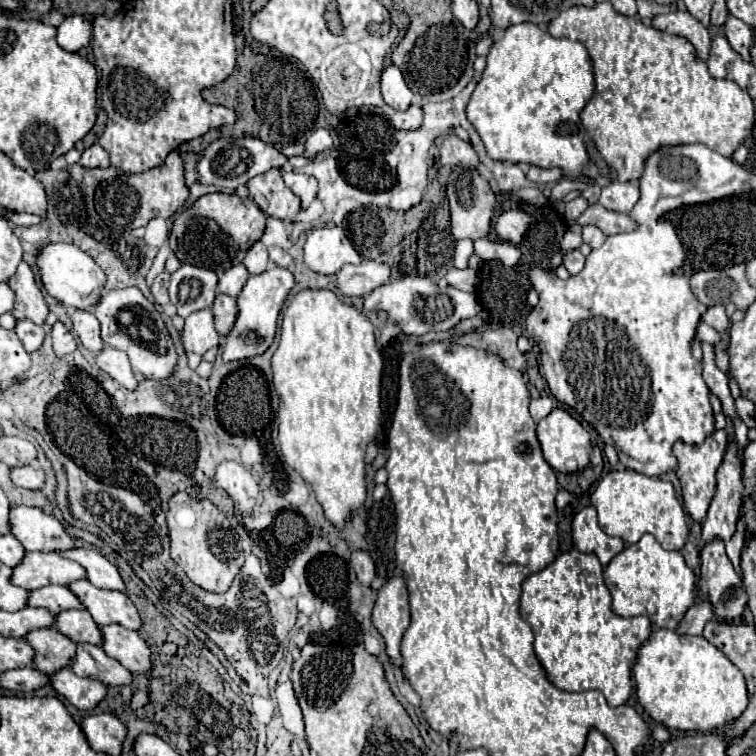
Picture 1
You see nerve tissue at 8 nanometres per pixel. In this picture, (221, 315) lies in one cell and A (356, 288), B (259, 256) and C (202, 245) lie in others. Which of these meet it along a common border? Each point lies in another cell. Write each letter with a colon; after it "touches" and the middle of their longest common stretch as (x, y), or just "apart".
A: apart
B: apart
C: apart

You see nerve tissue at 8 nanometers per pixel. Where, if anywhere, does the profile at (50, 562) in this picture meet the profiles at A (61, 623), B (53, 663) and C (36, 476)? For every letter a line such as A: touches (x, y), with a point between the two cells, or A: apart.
A: apart
B: apart
C: apart

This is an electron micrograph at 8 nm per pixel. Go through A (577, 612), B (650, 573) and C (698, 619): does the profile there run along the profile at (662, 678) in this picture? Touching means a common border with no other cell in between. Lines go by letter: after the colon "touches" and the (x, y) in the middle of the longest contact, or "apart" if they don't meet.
A: touches (635, 658)
B: touches (665, 627)
C: touches (687, 634)

